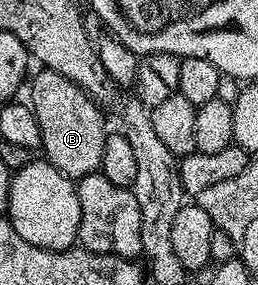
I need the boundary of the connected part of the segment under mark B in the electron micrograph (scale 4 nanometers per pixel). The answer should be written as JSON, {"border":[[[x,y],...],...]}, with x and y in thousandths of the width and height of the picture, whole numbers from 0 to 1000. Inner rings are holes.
{"border":[[[151,242],[151,260],[112,277],[112,368],[132,375],[132,404],[155,435],[155,516],[174,565],[209,579],[233,607],[275,632],[298,632],[368,607],[391,586],[403,505],[419,446],[399,375],[349,340],[264,267],[233,267],[213,246]]]}

